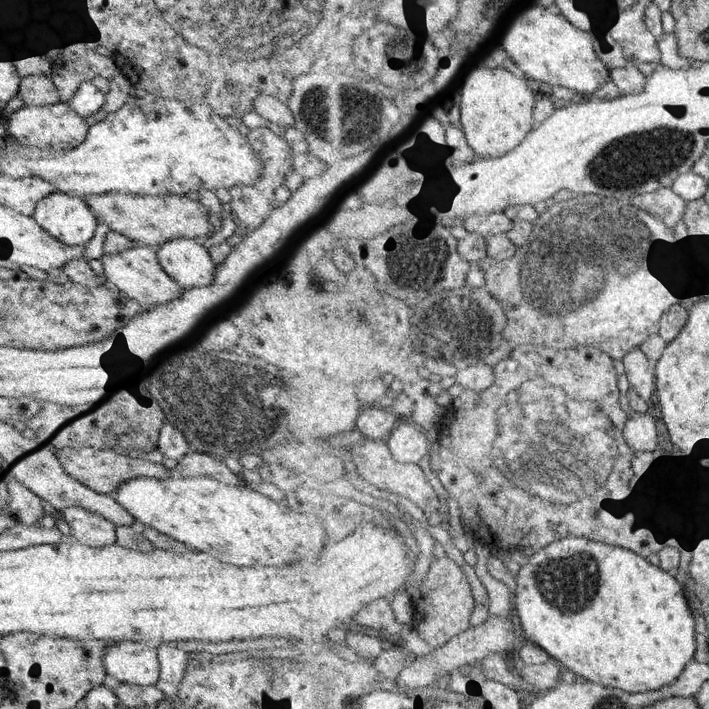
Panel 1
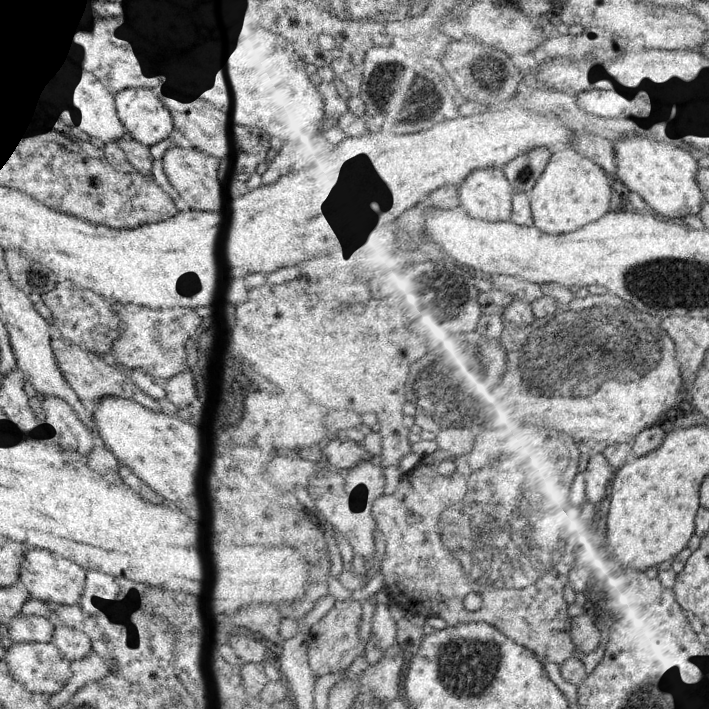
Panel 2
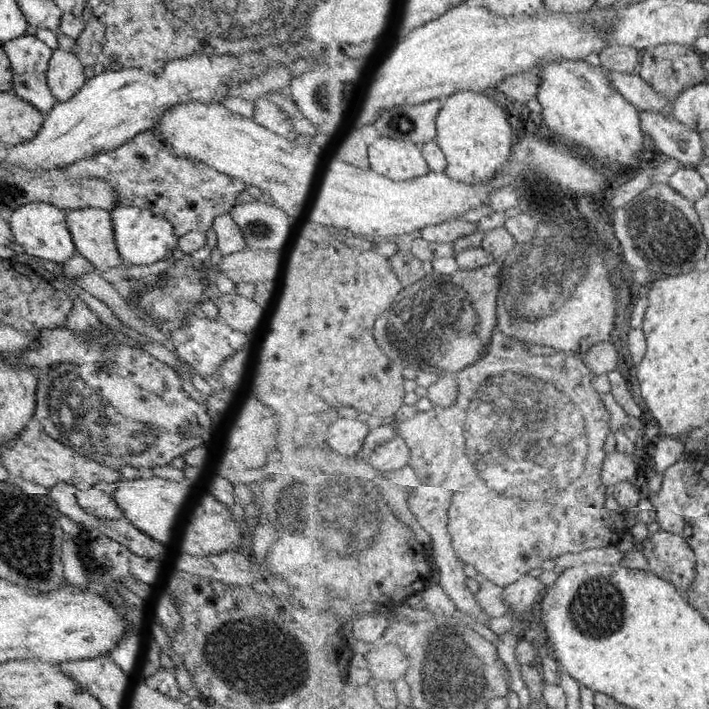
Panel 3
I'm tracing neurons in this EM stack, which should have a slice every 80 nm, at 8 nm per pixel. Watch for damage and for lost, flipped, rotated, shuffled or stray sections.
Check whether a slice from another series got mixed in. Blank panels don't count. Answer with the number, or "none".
none

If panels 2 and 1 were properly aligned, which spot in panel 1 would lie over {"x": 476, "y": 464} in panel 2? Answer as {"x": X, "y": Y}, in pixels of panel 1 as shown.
{"x": 500, "y": 394}

